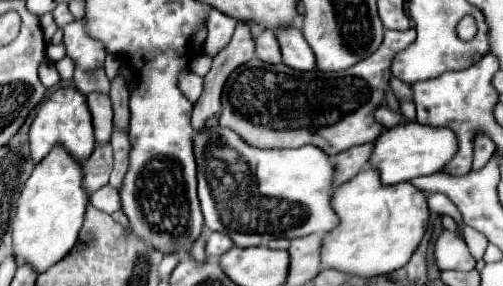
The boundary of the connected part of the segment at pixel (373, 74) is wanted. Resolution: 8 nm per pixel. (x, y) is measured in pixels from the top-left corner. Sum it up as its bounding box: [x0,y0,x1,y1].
[219,28,415,156]

